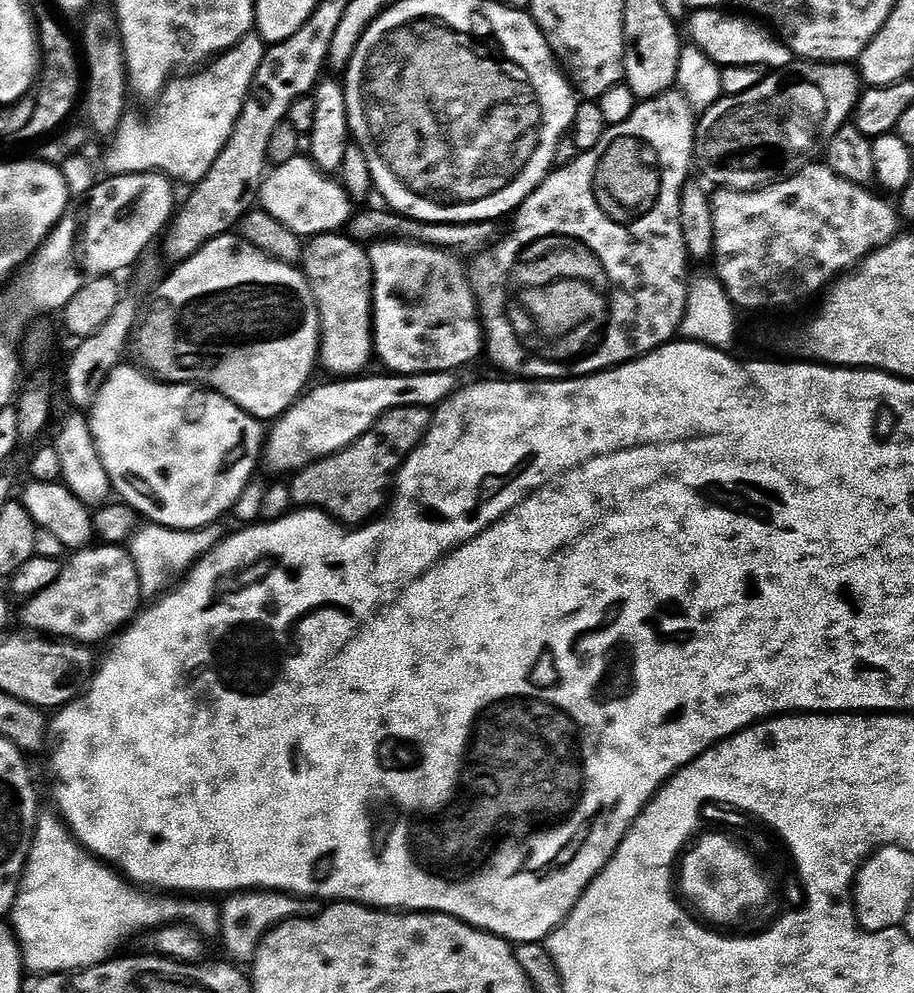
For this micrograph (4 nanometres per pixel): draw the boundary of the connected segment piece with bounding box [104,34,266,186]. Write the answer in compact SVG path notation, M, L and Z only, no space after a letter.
M250 34L237 42L235 48L229 48L216 57L203 70L173 79L159 97L155 105L156 113L149 120L139 120L132 114L125 115L111 141L112 149L104 160L105 173L108 176L125 176L138 172L163 172L173 181L181 180L187 186L199 184L202 178L206 178L210 166L214 166L218 154L222 154L234 130L234 122L238 122L238 114L242 114L246 94L254 82L254 74L258 74L258 66L262 66L265 51L266 45L259 35Z

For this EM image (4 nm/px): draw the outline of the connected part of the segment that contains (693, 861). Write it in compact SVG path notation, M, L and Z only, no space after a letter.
M706 832L683 853L679 861L678 888L682 896L684 891L683 899L689 905L692 903L705 921L713 920L708 921L713 925L744 924L747 920L767 921L776 908L776 892L759 858L724 832Z

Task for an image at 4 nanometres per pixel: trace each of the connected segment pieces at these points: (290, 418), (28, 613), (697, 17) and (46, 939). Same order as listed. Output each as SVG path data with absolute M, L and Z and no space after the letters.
M427 372L409 376L368 375L336 378L331 381L333 384L324 384L316 389L313 387L307 394L301 395L271 425L266 436L266 464L268 460L269 466L280 472L291 473L302 469L314 460L341 452L346 446L358 442L358 438L362 438L362 434L372 429L383 416L390 414L390 410L406 406L435 409L462 384L456 372Z
M100 542L95 546L73 551L67 560L68 565L61 570L60 577L53 584L46 585L37 596L30 597L24 604L24 624L36 631L33 633L43 634L48 638L81 640L84 644L92 644L95 640L106 639L107 636L115 637L121 629L136 619L142 608L142 603L140 604L142 593L136 563L127 547Z
M697 8L687 17L687 22L688 32L692 35L691 43L719 66L754 66L761 70L783 70L793 63L792 51L784 45L784 41L763 23L747 15L733 14L719 8Z
M41 815L36 821L36 833L32 839L32 849L28 855L28 865L24 868L24 878L20 885L20 894L16 897L16 905L12 907L10 913L10 924L14 929L19 941L21 949L24 953L24 966L29 973L32 974L51 974L54 972L79 972L81 968L93 968L95 964L102 964L105 960L115 957L116 952L131 936L136 936L139 932L145 934L151 933L157 928L163 928L170 924L183 921L183 923L193 927L197 932L205 937L211 938L212 935L221 931L220 911L219 907L211 904L208 898L173 898L168 894L149 894L147 891L141 890L137 885L129 882L117 869L107 865L103 860L97 860L83 844L73 835L72 828L65 824L59 815L47 816Z

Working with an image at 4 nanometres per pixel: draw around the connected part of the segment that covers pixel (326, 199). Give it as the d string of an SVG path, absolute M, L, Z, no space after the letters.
M297 154L284 164L275 165L265 175L258 204L287 230L301 238L335 233L347 227L356 212L355 203L343 183L320 171L304 154Z

